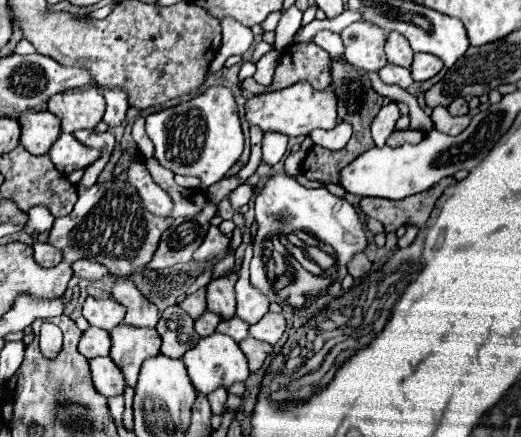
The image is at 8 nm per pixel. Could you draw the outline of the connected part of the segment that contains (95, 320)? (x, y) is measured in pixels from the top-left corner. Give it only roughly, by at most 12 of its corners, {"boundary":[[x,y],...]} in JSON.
{"boundary":[[89,296],[83,316],[109,332],[123,322],[125,308],[113,298]]}

